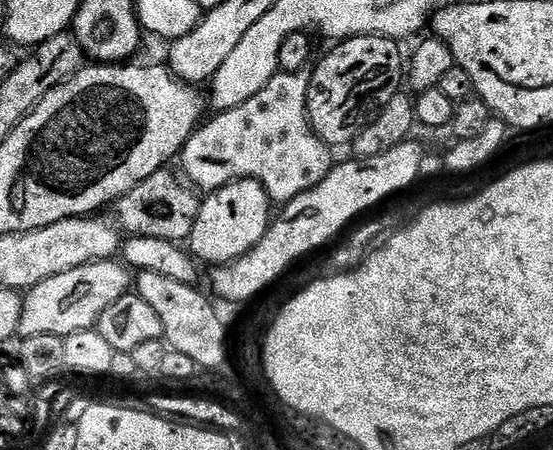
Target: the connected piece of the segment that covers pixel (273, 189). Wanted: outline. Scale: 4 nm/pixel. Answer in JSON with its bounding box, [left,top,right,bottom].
[180,71,332,206]

